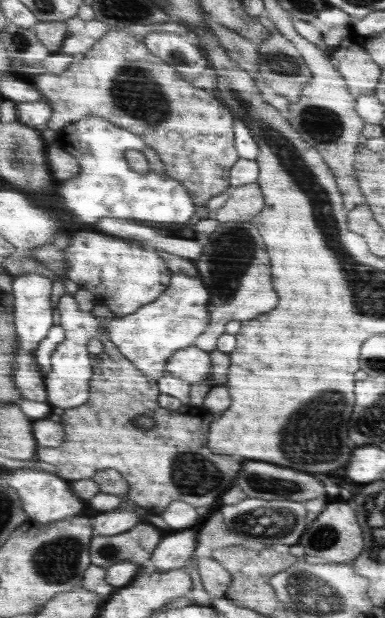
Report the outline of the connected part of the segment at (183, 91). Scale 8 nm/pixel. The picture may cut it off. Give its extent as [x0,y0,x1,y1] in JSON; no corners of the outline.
[30,30,238,207]

